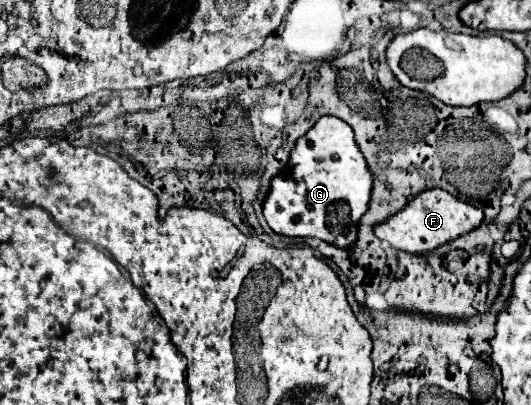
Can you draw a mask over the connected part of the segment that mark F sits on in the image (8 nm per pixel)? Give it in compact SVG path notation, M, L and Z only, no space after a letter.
M429 190L429 192L423 192L421 196L417 196L417 200L413 200L413 204L409 204L409 208L403 208L401 212L397 212L397 216L391 216L389 220L377 224L375 234L379 240L389 242L397 250L403 250L409 254L427 254L435 248L455 240L457 236L463 236L463 234L475 230L481 222L483 222L481 208L465 204L445 190Z

